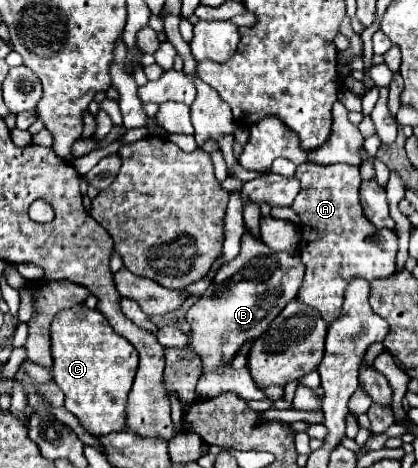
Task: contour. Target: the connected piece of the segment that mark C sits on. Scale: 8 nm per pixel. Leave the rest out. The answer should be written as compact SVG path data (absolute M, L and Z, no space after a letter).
M85 304L73 306L69 310L59 312L51 322L51 352L53 352L53 368L51 376L59 384L59 388L65 394L65 408L77 416L81 426L89 434L105 436L111 432L119 432L125 428L125 404L127 394L131 390L135 372L137 372L137 350L131 342L127 342L123 336L115 334L107 318L99 310L89 310Z

